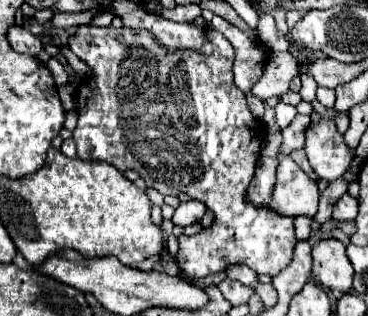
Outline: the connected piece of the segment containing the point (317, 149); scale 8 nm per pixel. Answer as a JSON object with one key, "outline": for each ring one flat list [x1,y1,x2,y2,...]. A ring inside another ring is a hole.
{"outline":[[324,118,312,122,306,128,304,152,318,178,324,178,328,182,342,178,352,162,352,150,344,144,342,134,336,130,336,124]]}

